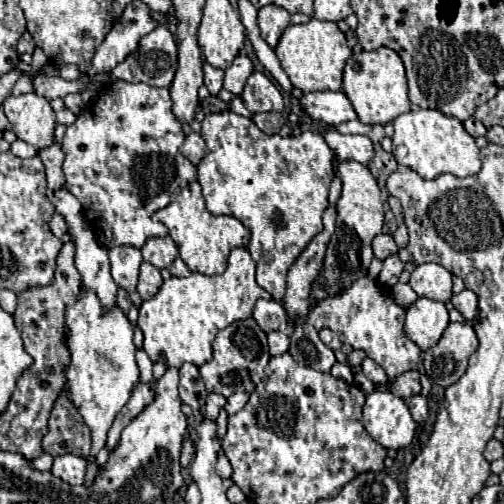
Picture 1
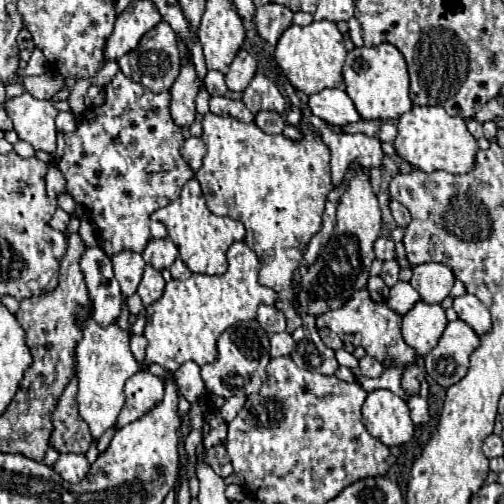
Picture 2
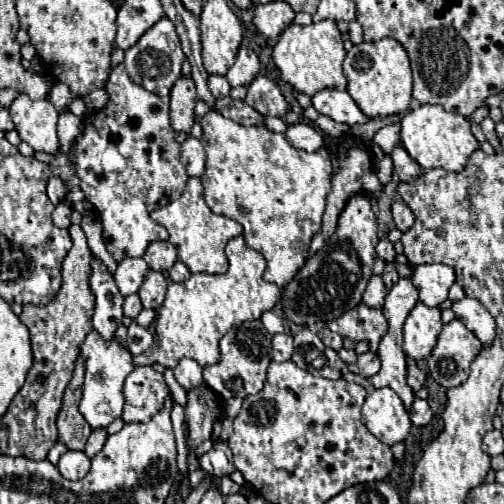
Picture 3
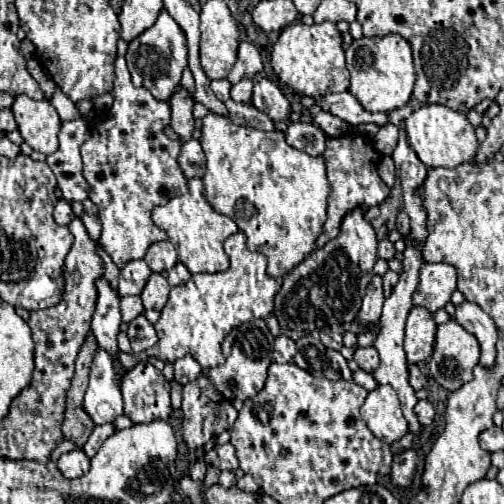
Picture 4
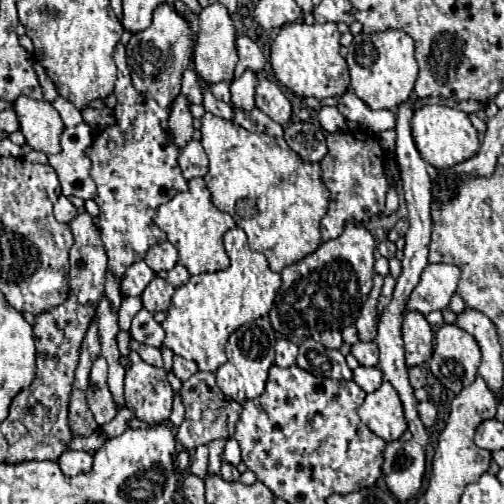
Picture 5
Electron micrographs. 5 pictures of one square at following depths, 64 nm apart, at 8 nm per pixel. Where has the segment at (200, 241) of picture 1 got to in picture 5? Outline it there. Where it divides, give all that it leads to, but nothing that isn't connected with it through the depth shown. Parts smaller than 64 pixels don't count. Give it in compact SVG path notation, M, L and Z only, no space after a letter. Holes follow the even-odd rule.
M192 178L188 182L188 192L176 194L168 204L158 210L154 224L166 232L168 242L176 246L180 254L180 264L188 268L190 274L202 272L218 272L230 266L230 258L224 250L222 236L226 230L234 228L236 222L230 214L220 212L210 198L210 190L206 188L204 178Z

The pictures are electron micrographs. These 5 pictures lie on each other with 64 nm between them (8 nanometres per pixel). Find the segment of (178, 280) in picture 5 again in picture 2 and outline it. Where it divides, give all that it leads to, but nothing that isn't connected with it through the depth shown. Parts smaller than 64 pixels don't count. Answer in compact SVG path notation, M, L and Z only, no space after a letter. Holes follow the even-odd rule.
M178 258L174 264L172 264L172 268L170 268L170 274L172 274L172 278L174 280L186 280L186 278L190 278L190 270L188 270L188 266Z

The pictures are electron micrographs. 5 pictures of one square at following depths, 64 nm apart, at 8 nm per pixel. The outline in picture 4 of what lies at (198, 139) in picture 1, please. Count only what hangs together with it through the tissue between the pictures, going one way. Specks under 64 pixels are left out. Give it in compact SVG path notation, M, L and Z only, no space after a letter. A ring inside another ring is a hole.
M192 138L192 140L182 144L178 164L180 164L186 178L196 178L196 176L202 178L204 176L204 172L206 172L206 156L204 156L204 150L202 150L198 140Z

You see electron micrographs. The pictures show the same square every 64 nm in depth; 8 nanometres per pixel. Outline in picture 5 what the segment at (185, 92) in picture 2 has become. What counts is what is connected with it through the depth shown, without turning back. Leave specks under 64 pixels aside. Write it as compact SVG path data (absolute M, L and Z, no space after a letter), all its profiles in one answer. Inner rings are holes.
M180 94L172 108L170 108L170 118L168 118L168 132L170 140L178 146L184 148L192 140L192 114L190 114L190 102Z

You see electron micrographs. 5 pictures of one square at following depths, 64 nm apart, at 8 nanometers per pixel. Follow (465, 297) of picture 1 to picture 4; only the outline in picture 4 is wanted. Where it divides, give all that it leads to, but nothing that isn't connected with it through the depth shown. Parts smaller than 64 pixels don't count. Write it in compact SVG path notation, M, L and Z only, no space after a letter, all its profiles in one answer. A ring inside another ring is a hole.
M464 302L462 306L456 308L456 322L478 338L480 348L482 348L480 366L490 370L496 360L496 324L494 324L494 320L478 304Z

